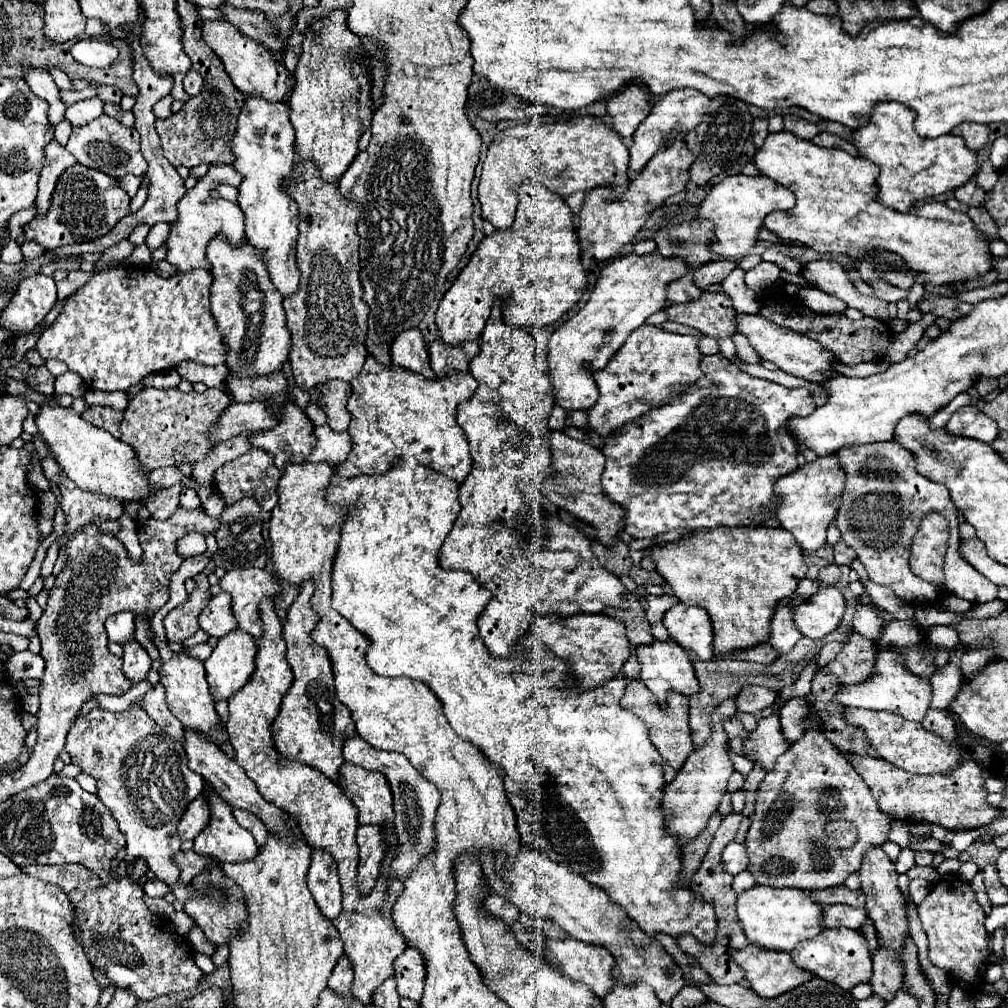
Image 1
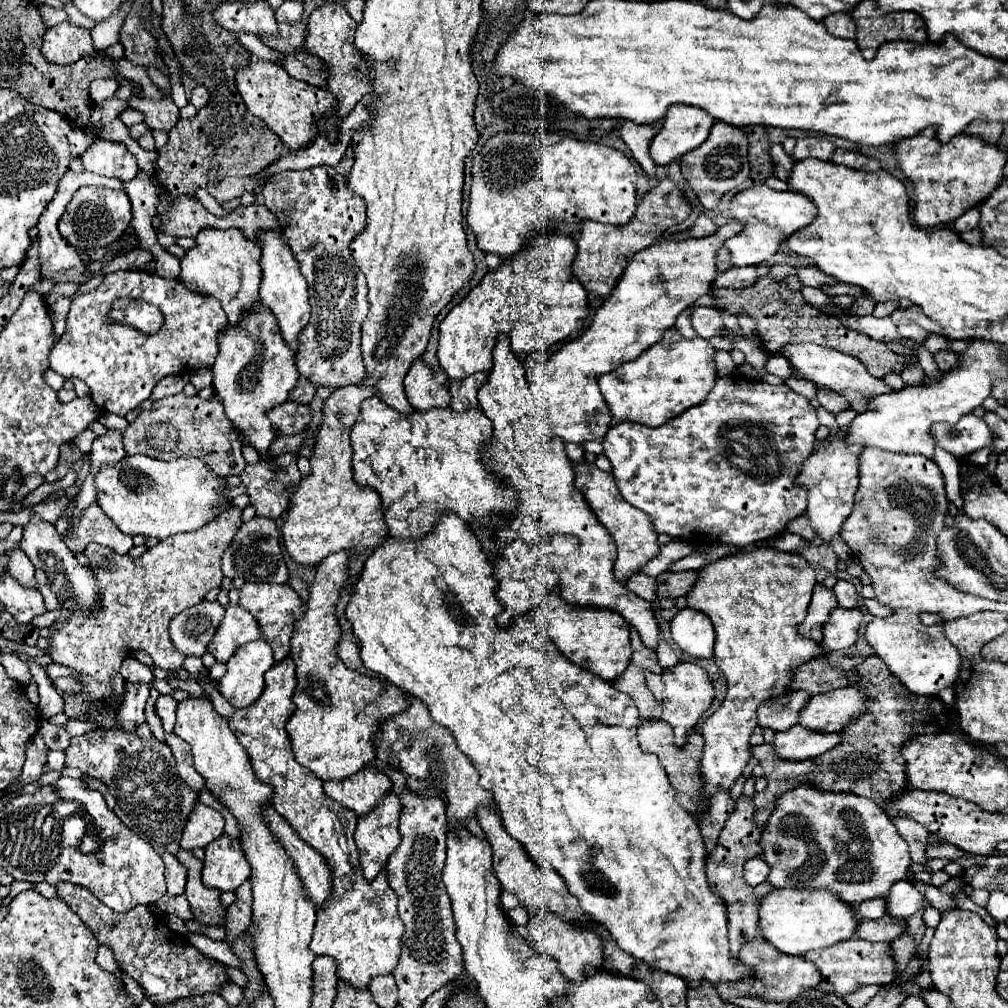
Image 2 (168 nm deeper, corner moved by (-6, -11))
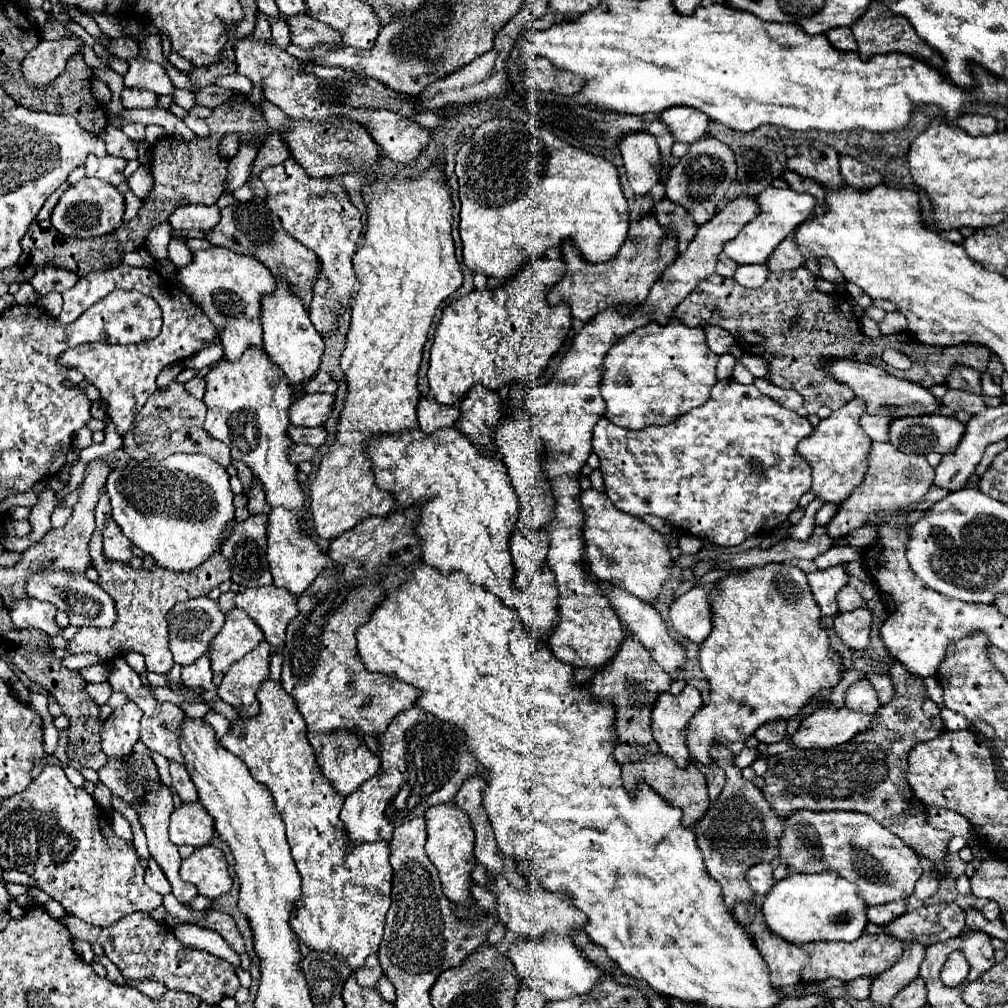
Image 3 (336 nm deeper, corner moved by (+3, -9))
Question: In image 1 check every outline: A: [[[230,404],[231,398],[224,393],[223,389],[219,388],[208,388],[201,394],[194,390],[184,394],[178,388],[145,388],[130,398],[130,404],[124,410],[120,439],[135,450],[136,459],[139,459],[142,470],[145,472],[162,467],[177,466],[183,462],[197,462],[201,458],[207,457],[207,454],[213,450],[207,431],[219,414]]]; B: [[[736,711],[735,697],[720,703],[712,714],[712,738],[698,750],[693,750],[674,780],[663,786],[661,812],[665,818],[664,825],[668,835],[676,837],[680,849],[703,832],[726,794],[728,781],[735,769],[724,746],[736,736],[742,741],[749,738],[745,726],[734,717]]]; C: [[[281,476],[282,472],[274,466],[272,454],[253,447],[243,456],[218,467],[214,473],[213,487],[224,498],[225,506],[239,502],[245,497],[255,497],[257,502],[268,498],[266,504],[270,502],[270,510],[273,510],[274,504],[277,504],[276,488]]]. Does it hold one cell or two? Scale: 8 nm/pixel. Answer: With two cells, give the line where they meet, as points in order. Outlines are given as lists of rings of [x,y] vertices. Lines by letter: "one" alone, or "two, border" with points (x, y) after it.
A: one
B: two, border (733, 717), (726, 717), (721, 722), (721, 726), (729, 739)
C: one

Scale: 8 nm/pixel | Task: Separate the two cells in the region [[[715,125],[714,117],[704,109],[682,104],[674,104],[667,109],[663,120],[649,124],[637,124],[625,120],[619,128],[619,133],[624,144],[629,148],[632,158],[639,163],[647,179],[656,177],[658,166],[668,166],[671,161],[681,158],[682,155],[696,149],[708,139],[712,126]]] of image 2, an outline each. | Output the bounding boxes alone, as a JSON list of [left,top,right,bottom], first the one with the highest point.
[[650,104,714,166],[619,120,663,179]]

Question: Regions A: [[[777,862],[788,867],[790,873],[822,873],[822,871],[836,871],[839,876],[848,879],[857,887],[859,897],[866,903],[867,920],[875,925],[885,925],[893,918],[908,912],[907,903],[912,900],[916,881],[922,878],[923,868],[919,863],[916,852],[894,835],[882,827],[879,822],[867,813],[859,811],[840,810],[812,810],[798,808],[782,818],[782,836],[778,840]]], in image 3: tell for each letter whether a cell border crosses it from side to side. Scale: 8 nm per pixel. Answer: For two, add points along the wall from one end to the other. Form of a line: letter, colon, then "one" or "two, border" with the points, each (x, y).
A: two, border (911, 897), (905, 896), (885, 903), (868, 906)

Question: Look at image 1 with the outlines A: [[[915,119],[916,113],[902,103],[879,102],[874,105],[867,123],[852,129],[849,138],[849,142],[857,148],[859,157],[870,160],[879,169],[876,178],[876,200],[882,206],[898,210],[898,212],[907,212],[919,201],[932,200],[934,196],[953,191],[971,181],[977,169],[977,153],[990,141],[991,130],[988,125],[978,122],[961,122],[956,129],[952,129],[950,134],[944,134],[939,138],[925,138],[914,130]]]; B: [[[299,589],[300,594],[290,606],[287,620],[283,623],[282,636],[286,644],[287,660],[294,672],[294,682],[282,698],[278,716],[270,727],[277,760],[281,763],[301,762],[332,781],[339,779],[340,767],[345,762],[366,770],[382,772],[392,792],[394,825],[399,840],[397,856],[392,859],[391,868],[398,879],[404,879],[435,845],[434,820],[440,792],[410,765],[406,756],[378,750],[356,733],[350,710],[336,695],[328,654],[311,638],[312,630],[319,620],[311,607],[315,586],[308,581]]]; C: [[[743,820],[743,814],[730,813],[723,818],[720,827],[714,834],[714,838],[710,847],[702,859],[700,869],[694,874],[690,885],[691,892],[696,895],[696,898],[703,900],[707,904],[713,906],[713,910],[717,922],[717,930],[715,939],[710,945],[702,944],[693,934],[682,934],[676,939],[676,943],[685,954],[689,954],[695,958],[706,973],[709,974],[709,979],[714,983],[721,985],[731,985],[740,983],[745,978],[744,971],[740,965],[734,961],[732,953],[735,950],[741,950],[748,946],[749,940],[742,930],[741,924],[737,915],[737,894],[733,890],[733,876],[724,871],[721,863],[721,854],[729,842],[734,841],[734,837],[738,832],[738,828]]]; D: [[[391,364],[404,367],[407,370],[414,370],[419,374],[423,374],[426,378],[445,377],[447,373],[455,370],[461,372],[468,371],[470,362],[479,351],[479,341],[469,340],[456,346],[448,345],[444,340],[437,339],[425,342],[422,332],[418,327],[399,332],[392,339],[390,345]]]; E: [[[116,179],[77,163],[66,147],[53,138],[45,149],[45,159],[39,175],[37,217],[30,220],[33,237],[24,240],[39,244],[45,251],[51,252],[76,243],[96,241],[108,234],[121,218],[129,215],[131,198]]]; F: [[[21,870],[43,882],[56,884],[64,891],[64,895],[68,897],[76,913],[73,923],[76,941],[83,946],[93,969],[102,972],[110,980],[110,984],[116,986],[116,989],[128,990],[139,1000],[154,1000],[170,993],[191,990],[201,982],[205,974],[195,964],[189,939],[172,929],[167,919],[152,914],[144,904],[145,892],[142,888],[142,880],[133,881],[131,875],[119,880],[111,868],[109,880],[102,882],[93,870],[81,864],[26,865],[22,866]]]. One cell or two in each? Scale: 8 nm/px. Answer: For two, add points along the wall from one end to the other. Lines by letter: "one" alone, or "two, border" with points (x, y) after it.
A: two, border (950, 133), (958, 135), (965, 145), (976, 153)
B: two, border (355, 733), (342, 743), (342, 757), (345, 761)
C: one
D: two, border (427, 343), (426, 350), (429, 366), (435, 376)
E: two, border (76, 163), (70, 165), (57, 178), (51, 191), (50, 205), (43, 214), (37, 217)
F: one

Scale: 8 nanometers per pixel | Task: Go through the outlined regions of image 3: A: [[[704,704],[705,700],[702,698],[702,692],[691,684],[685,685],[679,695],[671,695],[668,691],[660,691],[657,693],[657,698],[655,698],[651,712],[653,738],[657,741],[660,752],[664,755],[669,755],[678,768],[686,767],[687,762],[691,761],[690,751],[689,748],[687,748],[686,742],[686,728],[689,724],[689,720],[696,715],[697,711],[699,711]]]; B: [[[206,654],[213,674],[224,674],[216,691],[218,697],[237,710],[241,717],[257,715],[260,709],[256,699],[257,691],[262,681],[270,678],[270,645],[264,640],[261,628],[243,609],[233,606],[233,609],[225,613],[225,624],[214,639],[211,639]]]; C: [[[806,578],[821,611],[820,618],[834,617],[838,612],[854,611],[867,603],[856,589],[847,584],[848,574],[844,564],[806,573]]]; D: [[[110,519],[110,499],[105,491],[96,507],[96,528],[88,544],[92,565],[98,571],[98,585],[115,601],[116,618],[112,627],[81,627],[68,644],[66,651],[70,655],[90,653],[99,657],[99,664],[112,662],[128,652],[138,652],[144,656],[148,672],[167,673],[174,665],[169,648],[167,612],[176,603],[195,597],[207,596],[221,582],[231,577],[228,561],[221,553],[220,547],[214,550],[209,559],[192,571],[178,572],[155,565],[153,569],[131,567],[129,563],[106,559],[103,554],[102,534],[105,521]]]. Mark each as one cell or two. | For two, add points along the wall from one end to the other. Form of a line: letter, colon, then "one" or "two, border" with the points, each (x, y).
A: one
B: two, border (263, 639), (257, 646), (235, 660), (224, 671), (224, 674)
C: two, border (846, 584), (835, 596), (838, 611)
D: one

